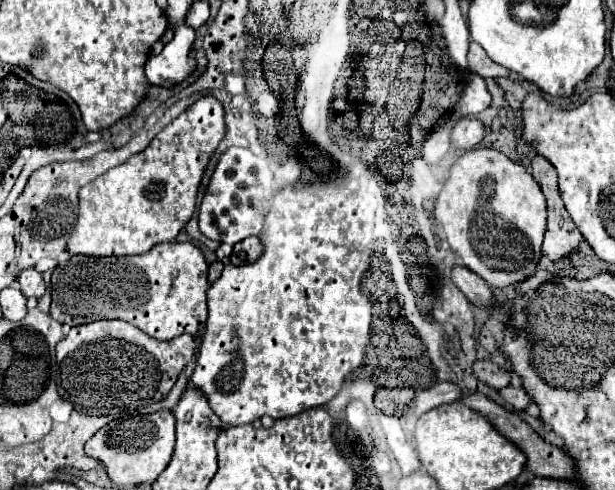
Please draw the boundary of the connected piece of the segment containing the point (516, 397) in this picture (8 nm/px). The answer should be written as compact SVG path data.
M508 385L508 387L500 389L500 395L502 395L514 409L518 409L518 411L526 409L526 407L532 403L532 399L530 399L530 395L528 395L528 391L526 391L524 387L512 387L512 385Z

